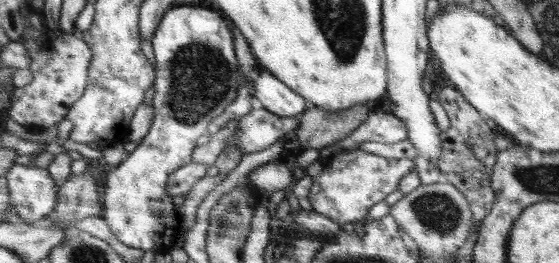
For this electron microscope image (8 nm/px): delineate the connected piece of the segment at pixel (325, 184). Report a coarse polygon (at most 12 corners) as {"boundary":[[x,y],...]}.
{"boundary":[[357,149],[312,179],[313,211],[340,226],[364,219],[414,160]]}

